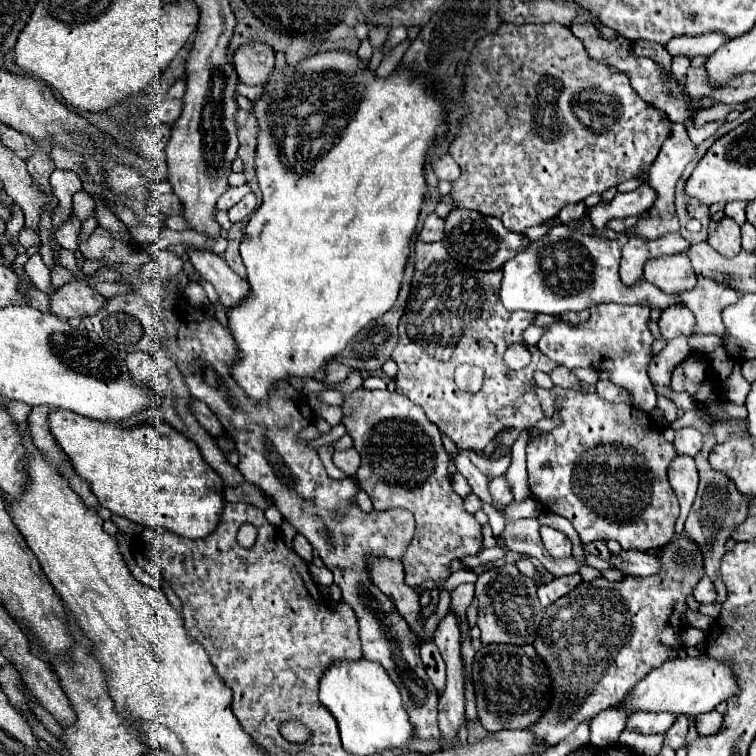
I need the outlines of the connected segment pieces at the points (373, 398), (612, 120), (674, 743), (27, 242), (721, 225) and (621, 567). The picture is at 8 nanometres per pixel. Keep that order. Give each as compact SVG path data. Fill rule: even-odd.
M355 390L345 398L343 412L347 414L343 424L355 442L355 450L361 454L361 468L355 478L373 500L373 508L401 506L415 516L415 542L403 556L407 584L421 586L425 580L445 580L449 564L467 554L477 554L483 536L481 524L463 510L463 498L451 488L447 474L449 454L441 444L437 426L409 398L387 390Z
M555 22L537 24L537 26L535 24L523 24L523 26L501 24L497 32L481 38L475 44L475 48L471 50L467 66L465 66L463 108L465 108L465 116L461 120L459 134L455 136L455 140L449 146L449 154L459 164L461 176L455 182L451 182L453 188L451 188L449 196L457 208L467 208L467 210L481 212L485 216L499 218L503 222L503 226L513 232L523 232L529 226L539 226L539 224L555 218L565 204L581 202L583 198L587 198L593 192L603 194L605 190L609 190L625 180L635 178L641 170L649 170L649 166L657 158L657 152L659 152L663 140L669 136L667 116L661 110L649 106L645 100L641 100L641 96L631 88L629 78L623 72L591 60L583 48L581 40L573 36L569 26L555 24Z
M679 716L677 722L673 722L673 726L663 734L663 746L669 746L673 750L679 750L685 744L687 738L687 730L689 730L689 718Z
M23 228L23 230L19 232L18 239L19 244L25 248L35 246L35 244L39 246L39 234L37 234L35 230L25 230L25 228Z
M711 220L709 222L709 244L723 254L725 258L733 258L741 252L741 228L735 220Z
M621 550L619 554L611 552L607 562L627 576L651 576L659 572L659 560L653 554L639 550Z

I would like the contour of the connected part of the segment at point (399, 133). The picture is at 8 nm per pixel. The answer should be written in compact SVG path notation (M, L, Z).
M321 52L309 60L299 62L297 66L287 66L283 74L273 72L265 90L265 96L255 102L253 110L261 128L255 164L263 202L247 222L241 242L241 258L247 268L249 294L245 296L245 300L241 300L241 304L227 310L229 332L233 334L233 340L237 344L237 358L229 368L229 374L245 390L245 394L259 404L269 400L269 394L277 390L279 382L289 382L291 378L313 378L323 382L327 378L325 366L347 348L347 344L359 334L361 328L365 328L371 320L383 316L395 304L399 284L403 280L403 268L409 258L409 238L417 226L417 216L423 204L425 154L435 140L445 136L447 130L443 122L443 102L427 94L425 84L421 84L419 78L413 78L409 70L395 70L389 78L375 78L375 72L367 70L357 54L349 52Z

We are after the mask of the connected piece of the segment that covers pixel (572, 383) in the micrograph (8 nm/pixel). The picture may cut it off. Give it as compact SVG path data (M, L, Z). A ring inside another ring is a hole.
M557 366L549 376L551 376L551 380L553 380L555 386L563 386L563 388L574 390L581 388L579 380L567 368L563 368L563 366Z

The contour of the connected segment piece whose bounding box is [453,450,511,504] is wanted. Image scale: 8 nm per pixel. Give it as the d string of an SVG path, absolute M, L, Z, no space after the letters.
M459 450L453 456L453 464L457 466L457 472L461 472L467 478L467 482L473 488L473 494L479 496L483 502L491 504L487 484L489 484L489 480L493 480L495 476L501 476L509 468L511 454L501 456L497 460L489 460L489 456L485 456L483 452Z

